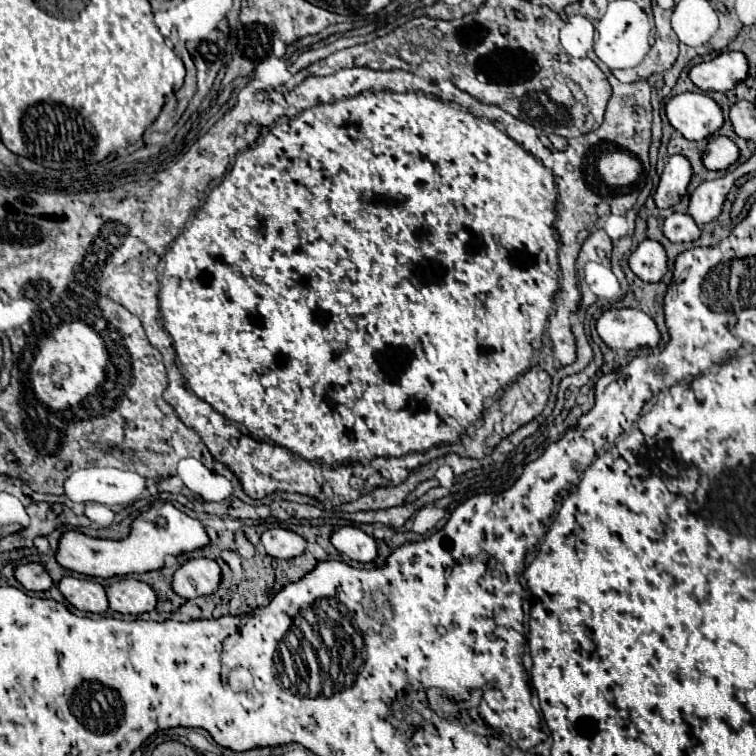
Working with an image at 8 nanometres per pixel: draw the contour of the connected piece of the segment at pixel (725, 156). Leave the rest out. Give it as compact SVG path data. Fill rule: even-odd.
M716 137L708 141L706 153L704 153L704 167L712 171L724 171L732 163L736 163L738 157L740 157L740 149L732 139Z

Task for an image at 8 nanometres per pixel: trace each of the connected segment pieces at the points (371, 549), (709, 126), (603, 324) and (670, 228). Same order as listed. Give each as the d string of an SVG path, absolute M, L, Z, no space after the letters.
M352 525L340 527L336 533L332 533L332 545L342 555L348 555L350 559L360 563L372 563L378 557L376 539L372 539L370 535Z
M680 93L666 103L666 117L690 141L702 141L724 125L720 105L706 93Z
M608 309L598 319L596 329L612 349L654 349L662 339L654 319L640 309Z
M672 213L666 217L662 231L674 243L692 243L700 237L700 227L688 213Z

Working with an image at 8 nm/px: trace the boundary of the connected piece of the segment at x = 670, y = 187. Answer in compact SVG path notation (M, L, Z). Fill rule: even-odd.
M672 155L666 163L660 183L654 195L654 201L660 209L668 209L680 203L680 199L686 195L686 189L692 179L692 165L684 155Z

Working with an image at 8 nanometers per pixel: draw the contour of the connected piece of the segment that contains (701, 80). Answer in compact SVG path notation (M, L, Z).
M740 51L720 53L718 57L698 63L690 71L690 79L702 91L730 91L748 75L748 59Z

